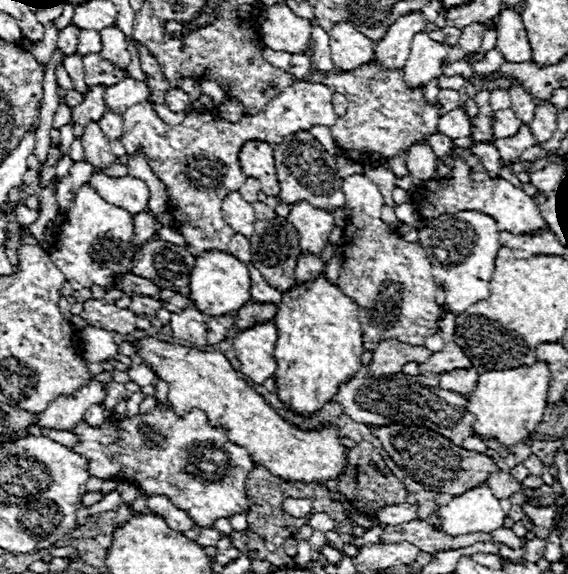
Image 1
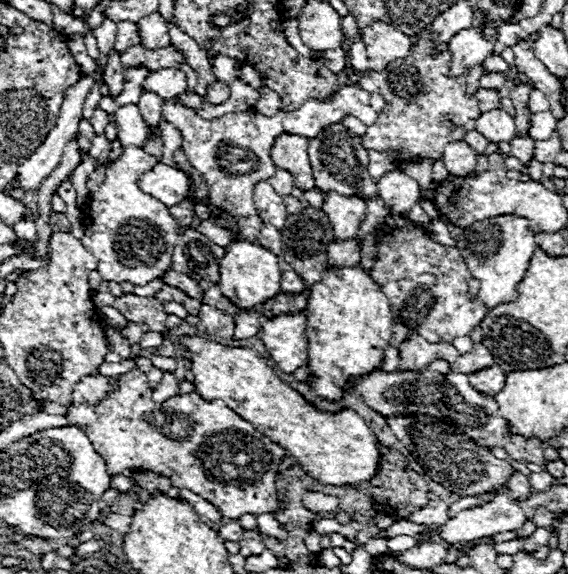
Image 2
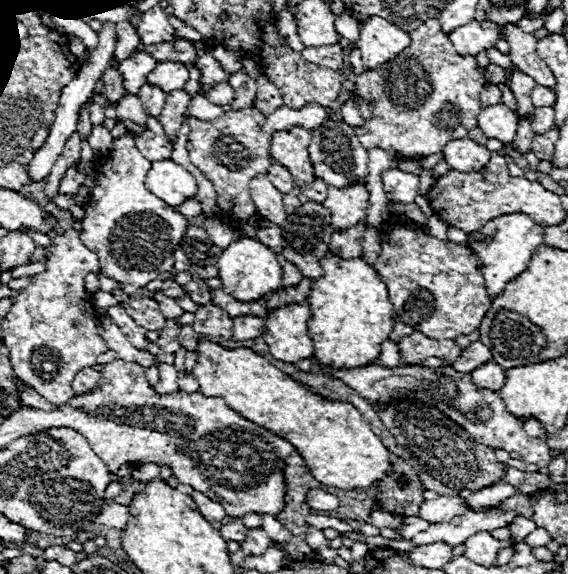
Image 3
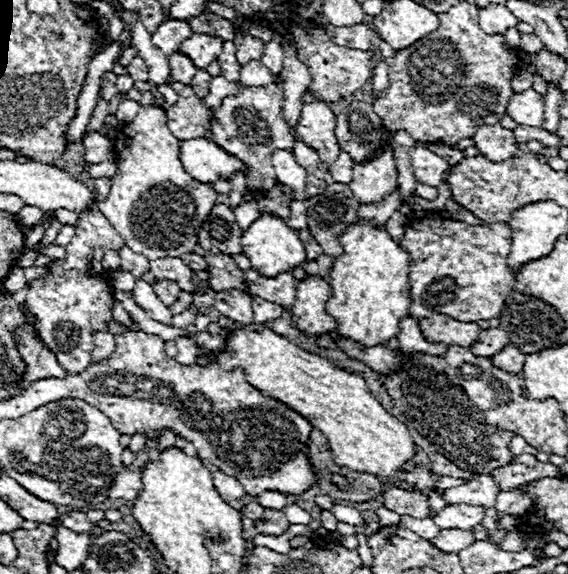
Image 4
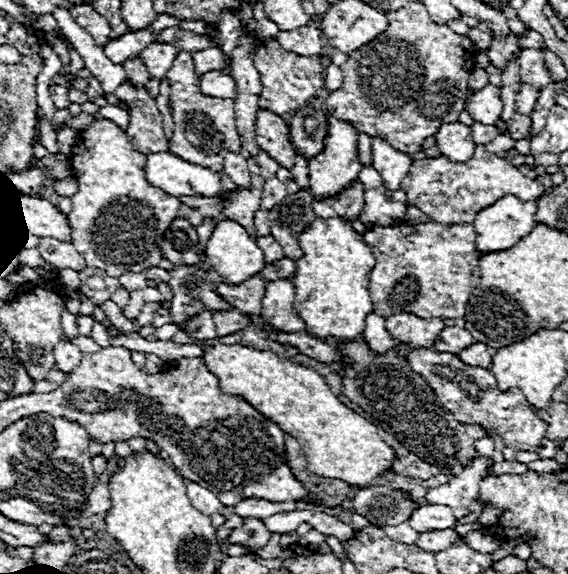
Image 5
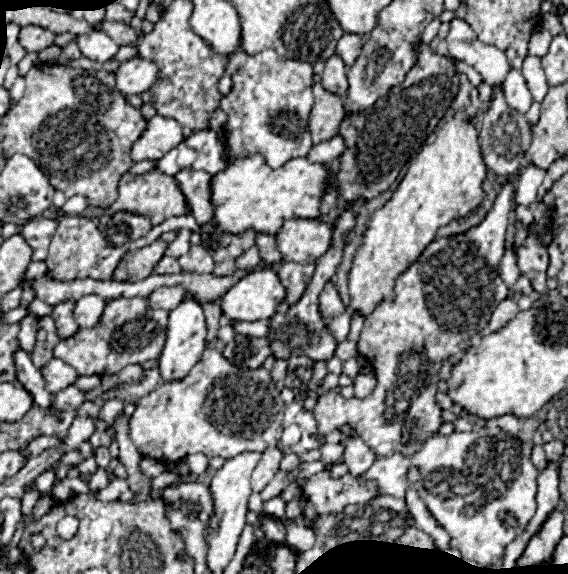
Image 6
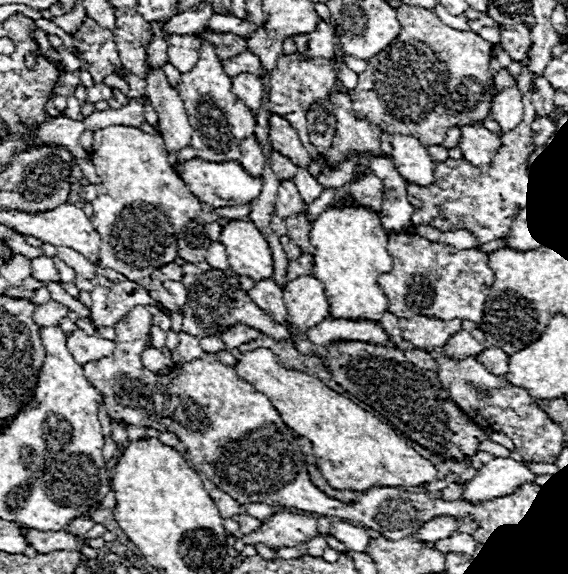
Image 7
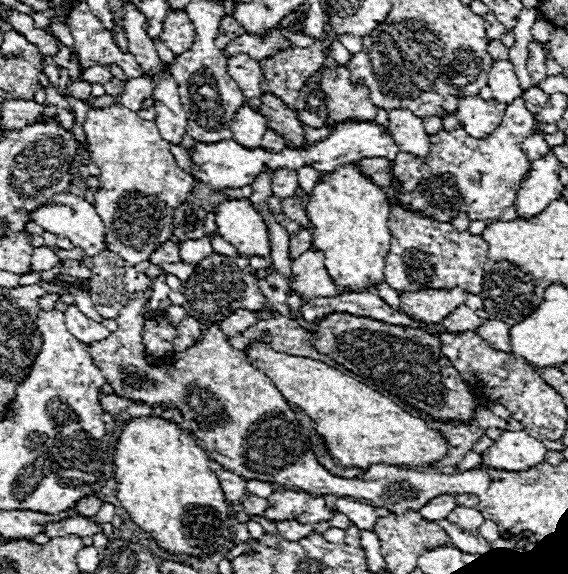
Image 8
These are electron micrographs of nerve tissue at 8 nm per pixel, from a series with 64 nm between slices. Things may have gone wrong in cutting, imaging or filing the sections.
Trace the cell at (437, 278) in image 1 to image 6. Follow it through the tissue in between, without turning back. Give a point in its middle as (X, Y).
(217, 20)

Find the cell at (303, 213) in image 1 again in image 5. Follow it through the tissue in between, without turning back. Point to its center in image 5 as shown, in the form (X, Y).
(338, 168)

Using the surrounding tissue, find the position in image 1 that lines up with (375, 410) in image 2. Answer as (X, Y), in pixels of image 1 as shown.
(349, 410)

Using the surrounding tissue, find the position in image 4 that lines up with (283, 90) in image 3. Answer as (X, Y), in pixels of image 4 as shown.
(311, 72)

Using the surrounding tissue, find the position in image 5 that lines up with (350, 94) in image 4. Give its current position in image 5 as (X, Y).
(305, 102)

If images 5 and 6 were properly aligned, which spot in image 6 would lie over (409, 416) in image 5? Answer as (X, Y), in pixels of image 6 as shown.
(415, 116)

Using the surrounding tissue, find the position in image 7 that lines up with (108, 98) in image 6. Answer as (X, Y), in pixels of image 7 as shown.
(454, 120)

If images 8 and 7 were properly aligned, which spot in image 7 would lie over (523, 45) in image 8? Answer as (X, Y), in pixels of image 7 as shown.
(530, 70)

